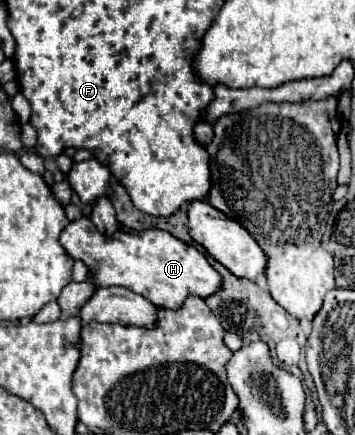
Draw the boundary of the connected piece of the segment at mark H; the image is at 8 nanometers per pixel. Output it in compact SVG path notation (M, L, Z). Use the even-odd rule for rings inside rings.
M84 216L62 230L60 244L74 260L82 260L88 266L94 288L124 286L160 308L180 308L190 294L206 298L214 294L222 282L220 274L208 264L204 254L164 230L116 230L114 234L102 234L94 228L90 218Z

